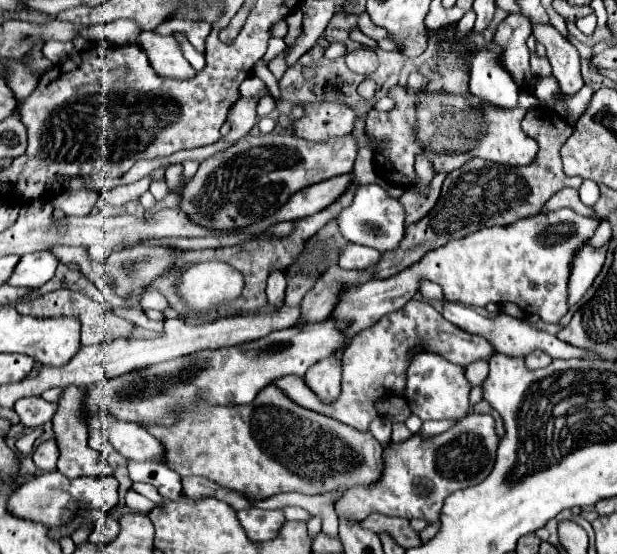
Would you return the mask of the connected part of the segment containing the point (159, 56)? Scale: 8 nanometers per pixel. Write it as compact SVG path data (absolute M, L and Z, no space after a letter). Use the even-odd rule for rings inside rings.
M144 31L138 37L138 45L142 49L146 49L152 67L160 75L176 79L189 79L197 73L192 65L184 59L182 49L180 49L178 41L174 39L174 35L162 37L162 35L156 35L154 31Z

